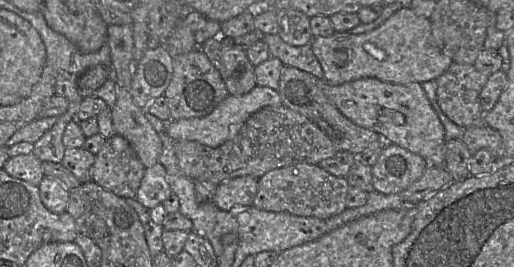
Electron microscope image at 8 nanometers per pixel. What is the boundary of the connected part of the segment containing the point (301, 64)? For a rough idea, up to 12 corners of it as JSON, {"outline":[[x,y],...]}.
{"outline":[[261,35],[271,57],[324,80],[310,45],[293,46],[279,35]]}

